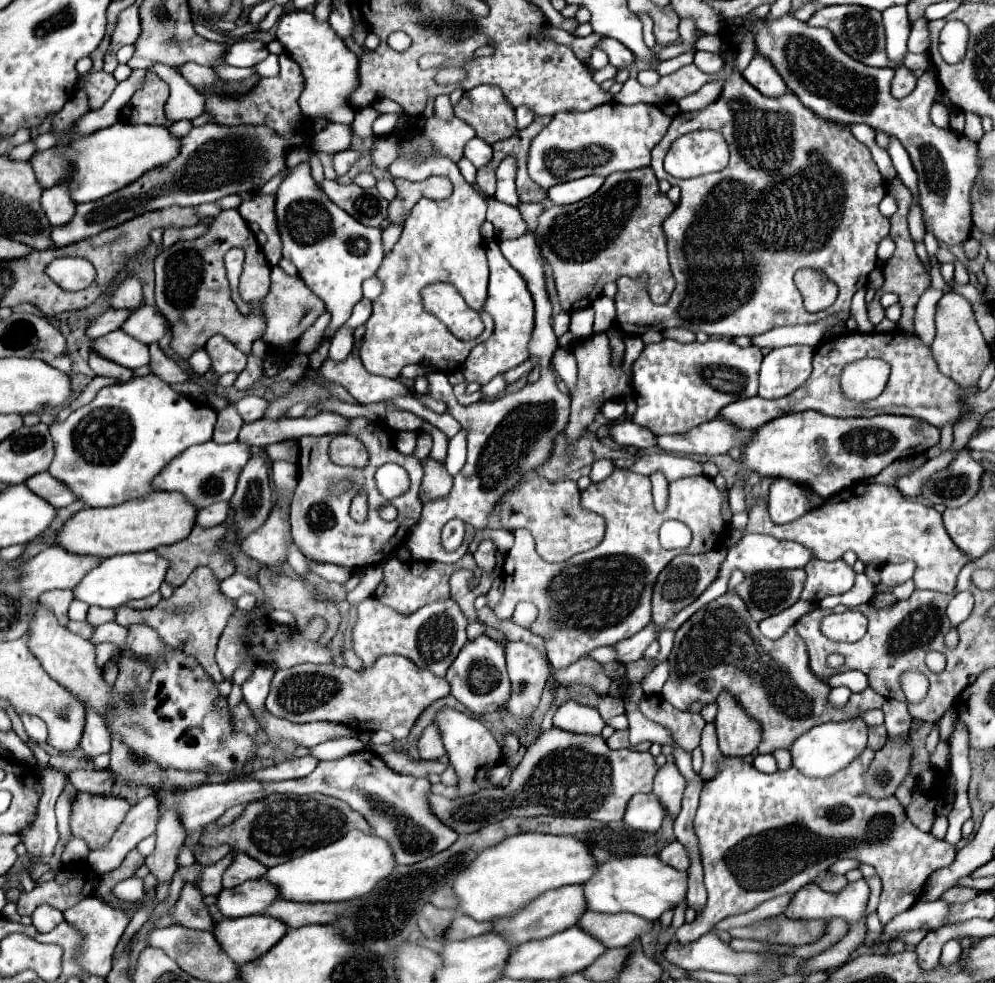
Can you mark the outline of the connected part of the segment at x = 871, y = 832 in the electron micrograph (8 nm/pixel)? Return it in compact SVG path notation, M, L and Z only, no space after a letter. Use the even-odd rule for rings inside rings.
M867 748L847 768L829 778L809 778L797 768L763 774L755 770L753 764L743 762L743 758L725 758L717 778L703 784L697 816L693 822L703 856L707 904L691 924L683 924L677 930L677 940L693 942L727 916L749 912L775 896L795 894L801 886L813 882L819 872L827 872L827 868L841 858L853 858L863 864L871 864L877 870L877 876L883 882L877 908L881 924L909 910L919 900L925 880L935 870L951 866L957 850L947 840L939 840L933 834L917 830L907 820L897 798L873 800L865 794L865 770L869 768L873 756L875 752Z

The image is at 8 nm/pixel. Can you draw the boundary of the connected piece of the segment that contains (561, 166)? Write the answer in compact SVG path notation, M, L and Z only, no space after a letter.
M609 102L589 112L557 112L531 142L529 176L547 190L549 186L591 174L607 178L613 172L647 168L651 164L651 150L661 142L671 120L671 116L653 104L625 106Z

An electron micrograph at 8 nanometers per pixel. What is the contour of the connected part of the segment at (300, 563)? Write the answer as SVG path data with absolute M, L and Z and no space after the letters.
M291 544L289 546L289 566L295 570L295 574L297 576L301 576L301 578L305 578L305 574L309 572L309 566L307 566L307 560L299 554L299 550L297 550L297 546L295 544Z

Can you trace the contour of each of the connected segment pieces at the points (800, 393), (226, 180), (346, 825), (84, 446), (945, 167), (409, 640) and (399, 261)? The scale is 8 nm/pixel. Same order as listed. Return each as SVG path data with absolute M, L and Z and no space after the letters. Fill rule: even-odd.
M897 330L889 334L853 332L845 336L843 334L831 336L819 342L819 348L815 350L815 356L813 356L813 372L807 378L807 382L799 386L793 394L779 400L765 400L759 396L743 398L725 406L725 410L719 412L719 418L725 418L729 424L741 430L755 430L765 422L789 412L817 410L821 414L837 416L837 418L871 418L877 414L905 414L905 416L921 418L941 428L945 424L953 424L961 416L961 410L963 410L961 394L965 392L967 390L961 390L955 382L951 382L947 376L943 376L937 370L937 364L933 362L929 346L925 346L917 336L905 338L905 334L897 334ZM859 358L879 358L891 366L891 376L883 394L867 402L865 406L857 406L855 402L841 398L839 394L839 374L843 366Z
M205 124L193 128L187 136L181 138L179 154L173 160L155 170L149 170L115 194L95 202L79 204L71 222L65 226L53 226L51 240L55 246L67 246L145 212L163 210L169 206L197 206L243 190L257 190L285 168L285 148L285 138L261 126L223 128L217 124Z
M271 794L263 800L247 804L247 808L237 816L237 820L233 820L227 826L215 826L215 822L203 826L199 842L205 846L231 844L269 868L277 866L277 862L301 856L307 850L327 846L355 828L367 834L371 832L371 826L365 822L365 818L337 798L329 798L323 794L317 796Z
M149 374L129 380L125 384L113 384L99 390L93 402L77 408L65 422L51 422L49 432L53 438L55 456L49 466L49 474L63 482L87 508L115 506L125 500L133 500L151 492L151 480L169 464L179 452L189 448L189 442L203 444L211 440L217 414L211 406L197 406L187 396L177 394L167 382Z
M785 14L781 18L759 18L749 28L739 28L731 34L729 44L741 46L743 38L753 32L757 38L757 54L769 58L775 70L791 92L813 112L823 118L839 120L843 124L867 124L875 130L883 130L889 136L899 138L907 150L918 177L919 204L923 208L925 226L945 244L961 244L969 238L971 226L971 200L969 190L979 172L977 144L963 138L953 130L937 128L931 118L931 106L935 104L939 84L933 72L923 72L917 80L917 88L903 100L895 100L889 94L893 78L891 68L871 68L861 62L853 62L833 42L833 34L825 28L811 28L805 22Z
M369 596L357 604L357 622L351 630L351 640L353 652L361 658L363 666L371 666L383 654L401 654L413 660L417 666L425 666L433 670L433 674L445 676L447 668L467 644L465 628L465 616L461 616L461 610L453 600L431 602L419 608L417 612L409 614L405 620L405 615L387 606L381 606L375 596Z
M413 138L405 142L405 154L401 160L389 166L393 178L412 179L427 178L427 176L447 176L453 182L453 194L447 200L435 202L429 198L419 200L409 218L405 220L403 234L399 242L393 246L389 254L385 254L381 268L377 270L377 278L383 282L381 296L373 302L373 314L365 324L365 334L361 342L363 350L363 366L371 374L399 376L403 366L421 364L437 370L439 362L447 364L463 364L469 356L471 348L485 342L493 332L493 318L483 310L487 300L487 258L485 258L485 242L481 238L481 224L485 222L487 202L485 198L465 182L457 164L447 158L425 158L421 164L413 164L413 152L429 150L429 144L423 138ZM433 282L451 282L469 308L479 312L485 330L475 340L463 342L457 340L437 316L425 310L421 300L421 290L425 284Z

